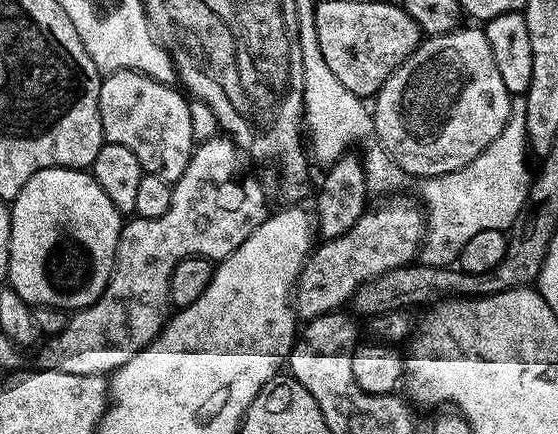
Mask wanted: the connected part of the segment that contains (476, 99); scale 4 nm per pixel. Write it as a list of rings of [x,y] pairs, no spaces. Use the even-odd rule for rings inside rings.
[[[462,25],[456,31],[422,38],[421,44],[391,77],[387,77],[372,100],[375,139],[381,142],[378,143],[380,150],[391,156],[395,166],[403,169],[406,176],[432,177],[461,171],[463,165],[475,161],[507,125],[511,110],[509,90],[503,85],[503,77],[499,77],[499,68],[495,66],[495,57],[491,57],[491,45],[487,45],[484,30],[477,25],[469,26],[473,27]]]

